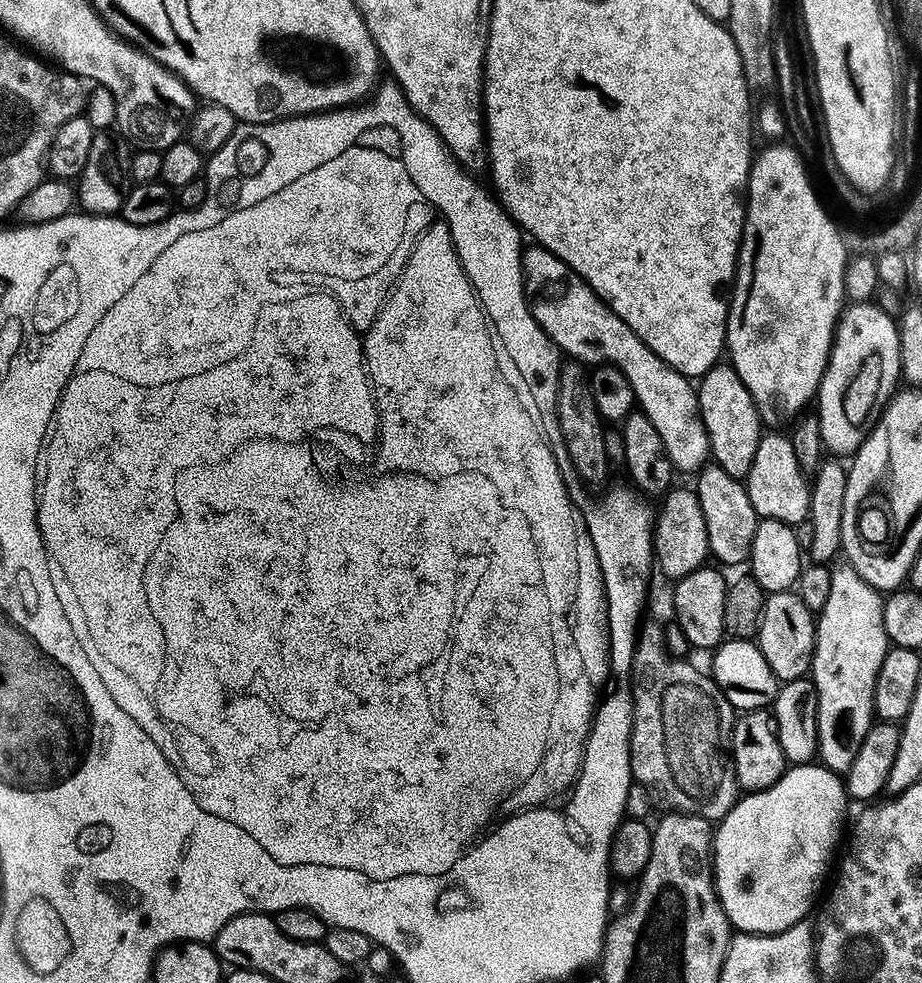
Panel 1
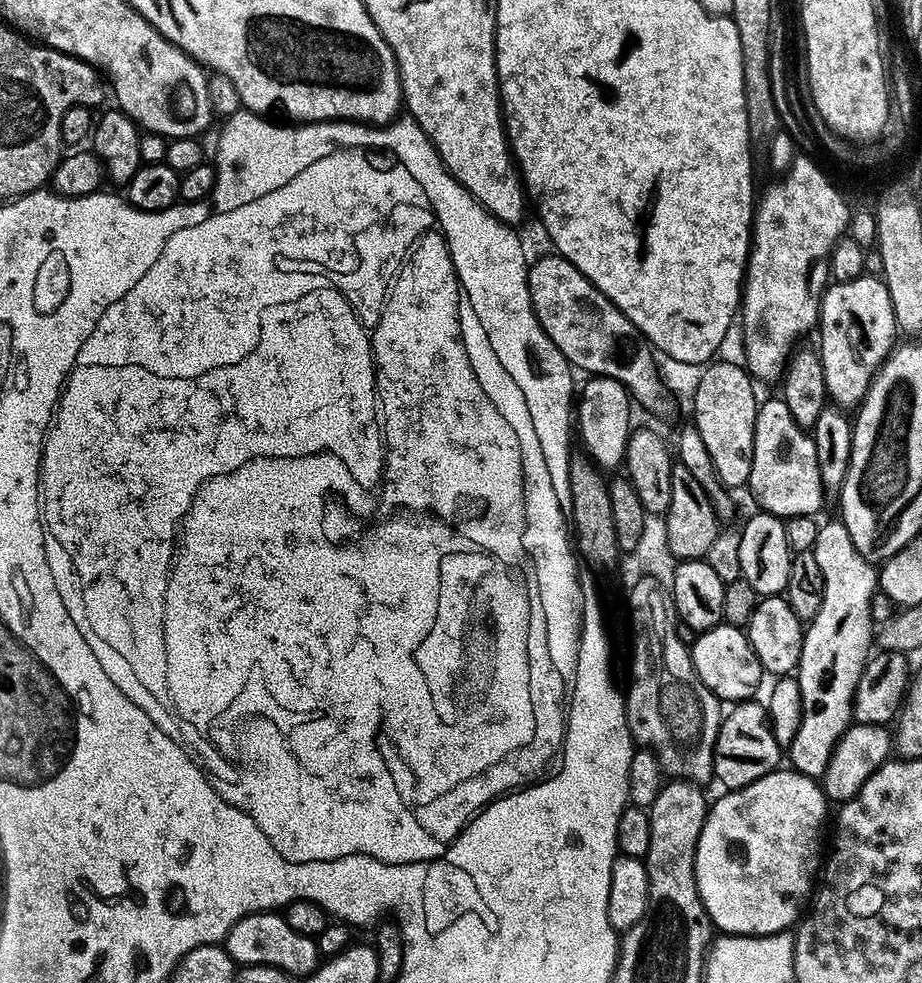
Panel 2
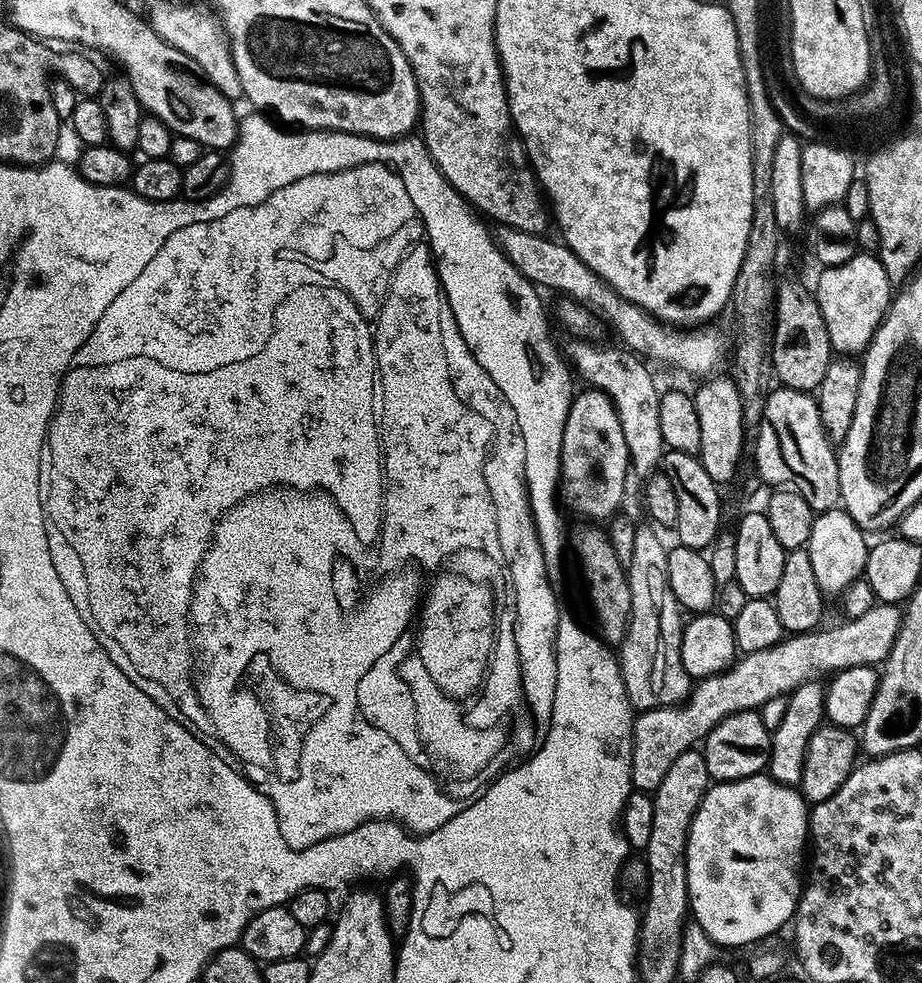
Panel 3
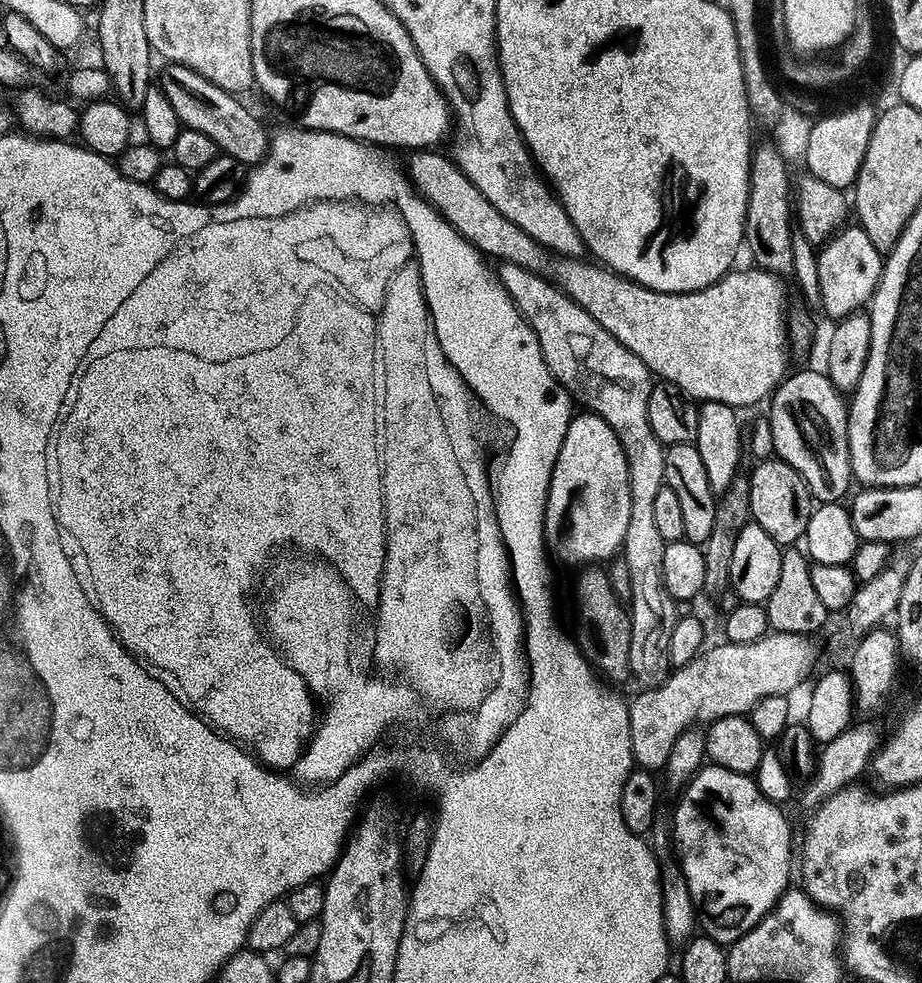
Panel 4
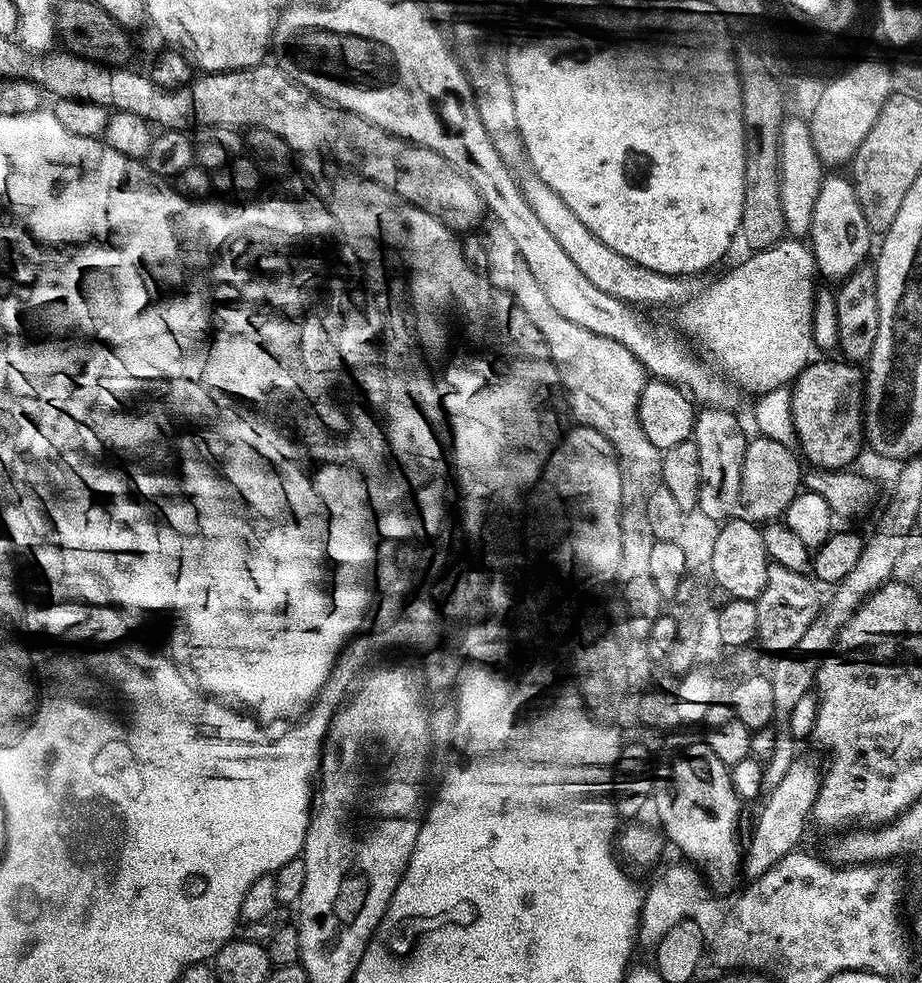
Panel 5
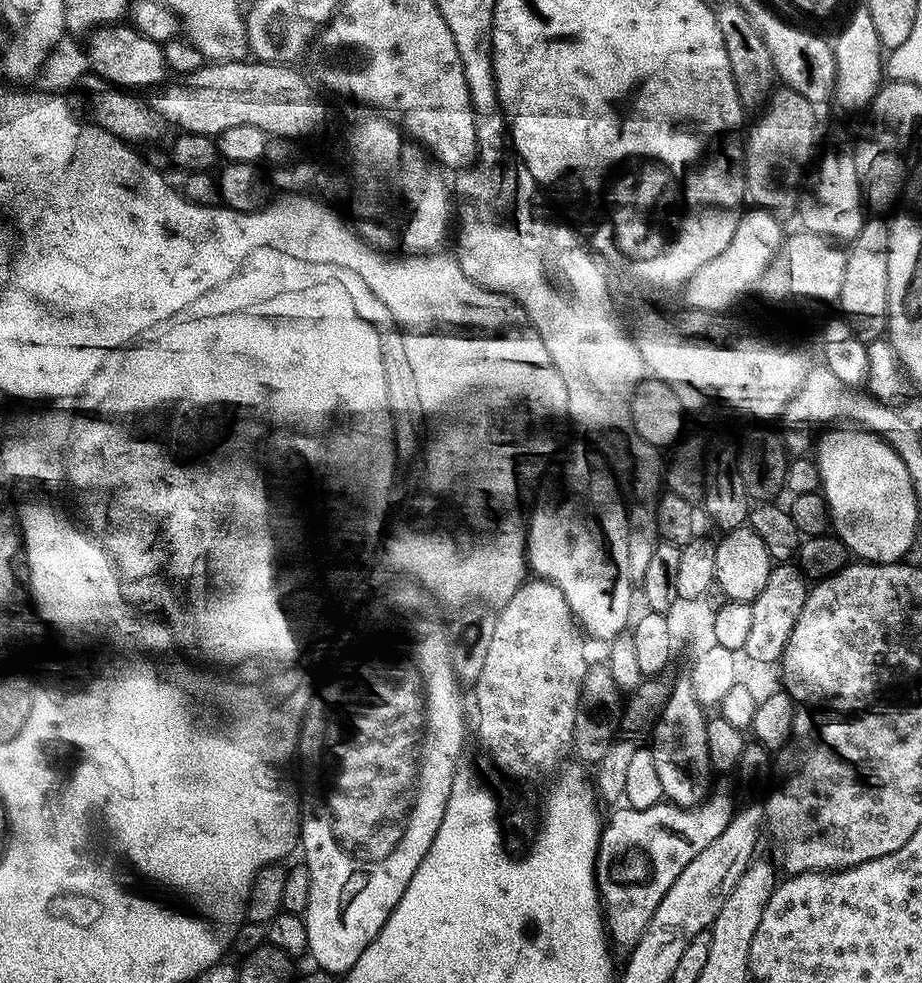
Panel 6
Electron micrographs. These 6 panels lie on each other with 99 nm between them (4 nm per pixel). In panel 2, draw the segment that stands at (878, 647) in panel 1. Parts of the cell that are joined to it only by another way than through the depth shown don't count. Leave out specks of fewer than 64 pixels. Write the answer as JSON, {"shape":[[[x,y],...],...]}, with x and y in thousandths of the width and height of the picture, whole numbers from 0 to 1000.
{"shape":[[[903,527],[899,533],[889,533],[885,554],[880,561],[887,568],[887,576],[892,576],[894,589],[894,603],[892,604],[892,617],[887,625],[875,632],[871,640],[869,653],[868,673],[861,683],[861,690],[870,702],[870,734],[866,739],[866,747],[861,747],[859,756],[854,758],[852,769],[859,772],[858,780],[869,785],[871,789],[889,791],[902,764],[911,749],[925,736],[924,711],[931,698],[931,690],[935,686],[938,675],[944,670],[948,659],[948,634],[945,629],[945,608],[952,600],[952,582],[947,571],[941,570],[926,555],[922,547],[922,539],[918,539],[914,529]]]}

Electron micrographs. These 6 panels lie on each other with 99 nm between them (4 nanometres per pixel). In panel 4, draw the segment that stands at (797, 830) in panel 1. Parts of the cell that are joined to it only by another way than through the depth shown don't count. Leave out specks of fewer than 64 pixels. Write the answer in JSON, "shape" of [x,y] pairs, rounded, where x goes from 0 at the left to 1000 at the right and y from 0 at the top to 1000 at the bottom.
{"shape":[[[771,775],[742,799],[736,807],[733,826],[727,830],[727,849],[735,868],[738,884],[746,898],[752,921],[761,933],[761,944],[782,962],[792,962],[805,954],[846,917],[856,902],[855,890],[860,890],[859,842],[841,813],[828,810],[815,788],[793,785]]]}

